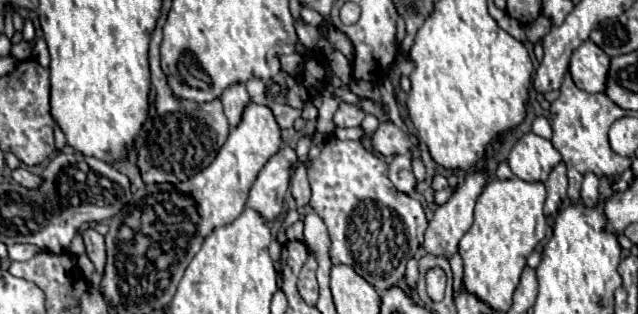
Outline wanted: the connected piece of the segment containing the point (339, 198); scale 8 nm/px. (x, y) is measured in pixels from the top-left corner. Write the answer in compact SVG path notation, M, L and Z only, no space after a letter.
M328 136L320 156L308 166L312 186L310 206L330 232L330 258L334 264L350 264L378 292L396 286L404 276L406 262L424 240L426 216L422 204L408 194L396 192L388 180L388 166L368 152L360 140L338 140Z

